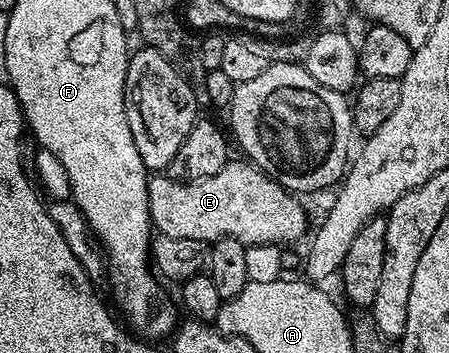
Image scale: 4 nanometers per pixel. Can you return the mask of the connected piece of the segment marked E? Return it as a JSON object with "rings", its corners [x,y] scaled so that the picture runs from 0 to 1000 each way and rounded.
{"rings":[[[508,453],[474,499],[457,499],[448,510],[399,516],[379,499],[345,499],[330,513],[332,612],[336,637],[367,669],[394,669],[468,691],[486,674],[517,674],[539,686],[543,697],[599,697],[606,691],[657,691],[684,652],[684,606],[650,541],[639,538],[604,496],[579,482],[566,459]]]}

